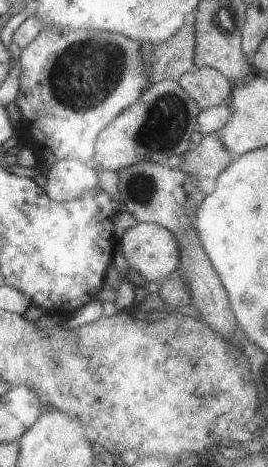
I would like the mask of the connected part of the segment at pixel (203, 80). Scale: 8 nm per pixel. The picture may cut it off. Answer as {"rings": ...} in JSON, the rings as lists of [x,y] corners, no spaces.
{"rings":[[[195,67],[185,72],[178,84],[199,104],[201,111],[228,103],[233,89],[232,82],[215,68]]]}

